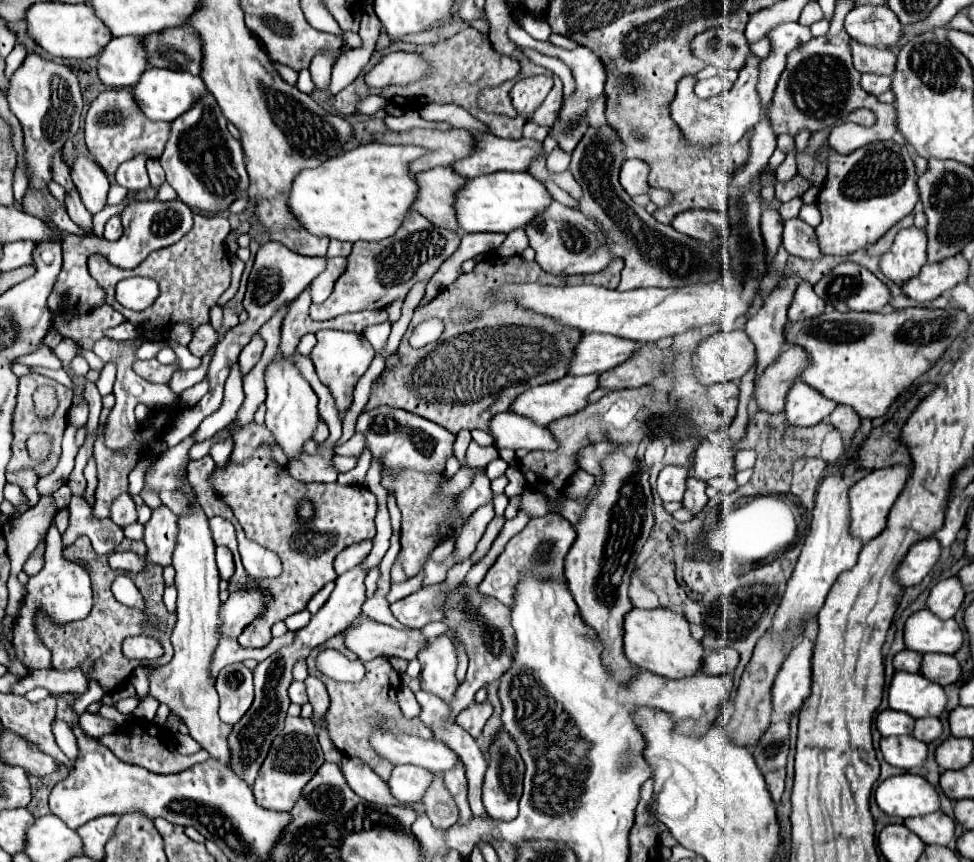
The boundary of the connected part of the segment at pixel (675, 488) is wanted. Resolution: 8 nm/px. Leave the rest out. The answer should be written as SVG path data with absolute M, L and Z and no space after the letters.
M667 466L661 470L657 478L657 492L663 498L663 502L683 500L687 476L689 476L687 468L679 468L679 466Z

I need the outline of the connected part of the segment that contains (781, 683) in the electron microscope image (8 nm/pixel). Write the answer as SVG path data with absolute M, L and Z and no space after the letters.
M803 640L785 658L771 688L773 712L797 712L811 694L811 658L813 642Z

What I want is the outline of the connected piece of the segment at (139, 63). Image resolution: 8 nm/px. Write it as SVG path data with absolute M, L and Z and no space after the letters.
M139 36L113 38L97 58L99 80L107 88L131 88L147 68Z

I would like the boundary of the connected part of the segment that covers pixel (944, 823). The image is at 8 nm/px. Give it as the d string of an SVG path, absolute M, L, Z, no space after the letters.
M941 810L929 816L907 818L905 826L915 832L925 844L941 844L947 846L955 836L955 822Z

